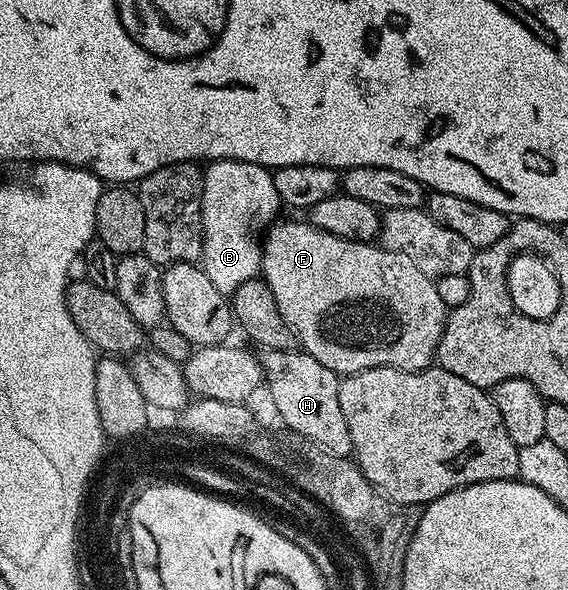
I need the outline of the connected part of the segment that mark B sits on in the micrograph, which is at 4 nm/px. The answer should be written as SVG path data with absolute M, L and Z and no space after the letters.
M228 159L211 161L205 167L202 196L203 256L200 262L214 286L224 295L230 296L239 284L261 273L263 251L254 232L270 226L279 217L279 210L282 210L282 203L267 167Z

